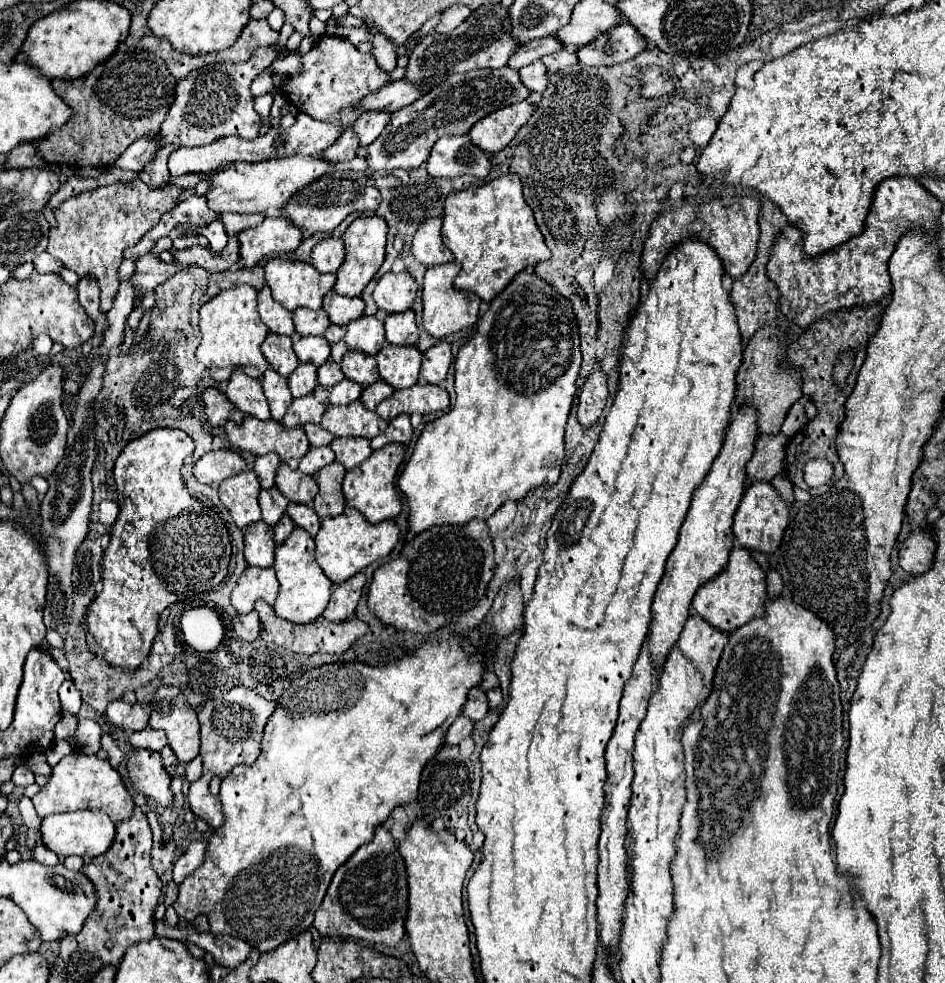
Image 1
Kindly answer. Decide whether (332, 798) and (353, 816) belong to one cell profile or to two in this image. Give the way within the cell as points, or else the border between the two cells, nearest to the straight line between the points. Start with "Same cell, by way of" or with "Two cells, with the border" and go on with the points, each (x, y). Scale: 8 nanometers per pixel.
Same cell, by way of (343, 807)

